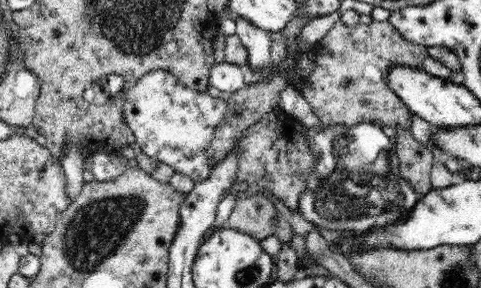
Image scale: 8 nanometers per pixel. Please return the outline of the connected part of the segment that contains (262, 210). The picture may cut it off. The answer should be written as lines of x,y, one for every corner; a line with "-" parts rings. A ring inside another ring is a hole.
264,196
240,197
226,226
262,240
274,235
278,215
276,205

